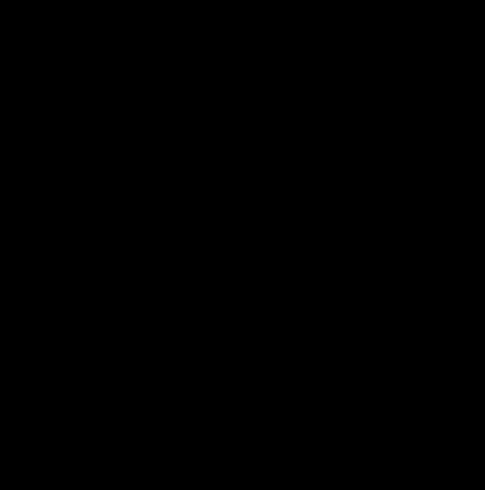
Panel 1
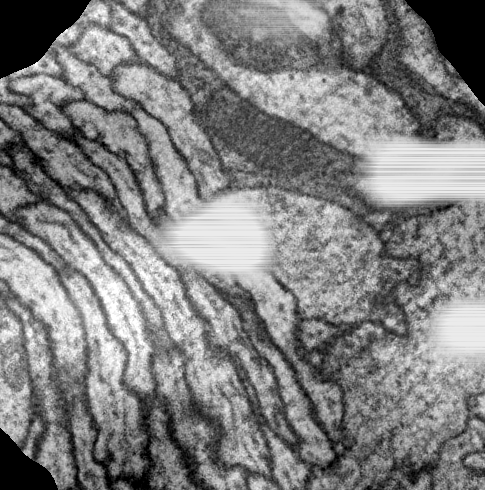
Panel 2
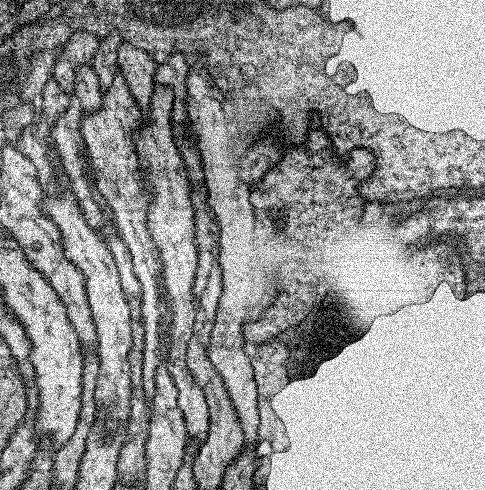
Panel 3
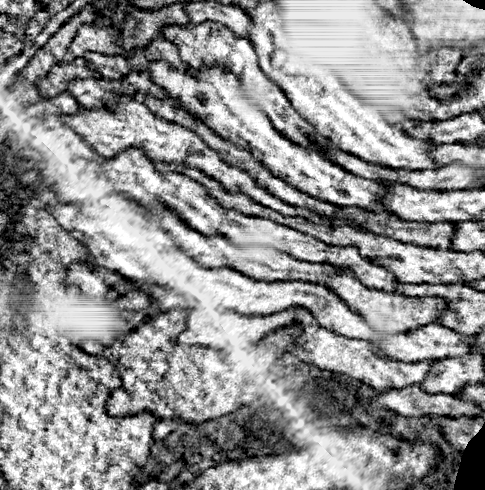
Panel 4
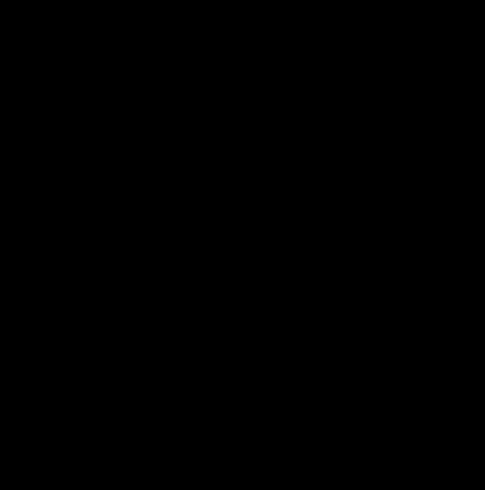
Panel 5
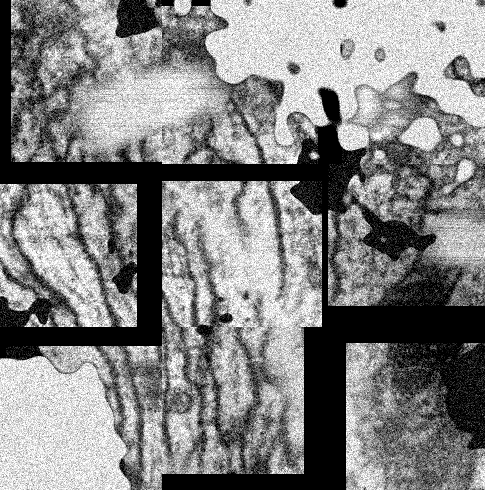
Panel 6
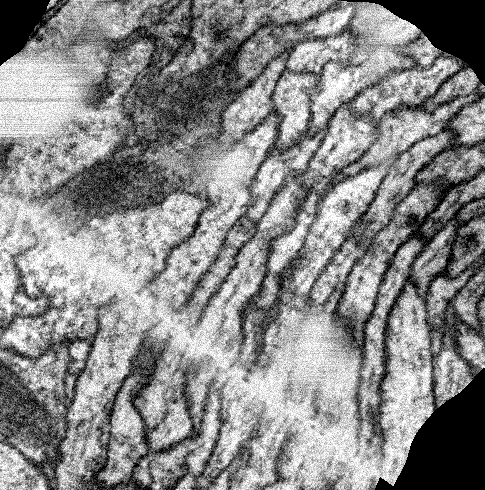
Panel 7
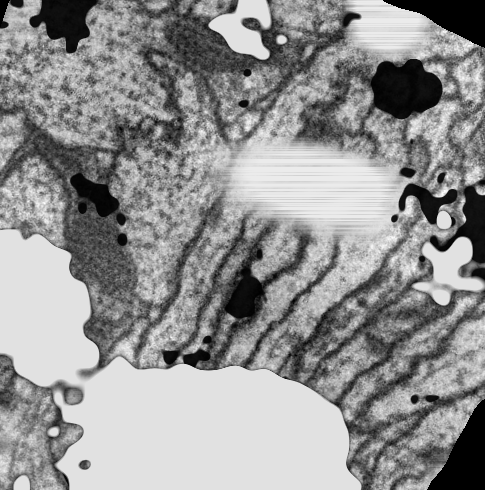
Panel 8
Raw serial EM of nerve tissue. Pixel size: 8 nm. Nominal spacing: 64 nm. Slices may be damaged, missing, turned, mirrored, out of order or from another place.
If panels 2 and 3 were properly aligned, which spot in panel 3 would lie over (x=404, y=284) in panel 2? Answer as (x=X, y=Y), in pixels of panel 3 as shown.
(x=347, y=157)

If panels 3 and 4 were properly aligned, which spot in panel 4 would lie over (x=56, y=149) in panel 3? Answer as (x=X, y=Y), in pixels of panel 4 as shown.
(x=169, y=84)

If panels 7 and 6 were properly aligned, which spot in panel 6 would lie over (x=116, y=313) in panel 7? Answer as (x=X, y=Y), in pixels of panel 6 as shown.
(x=314, y=234)

